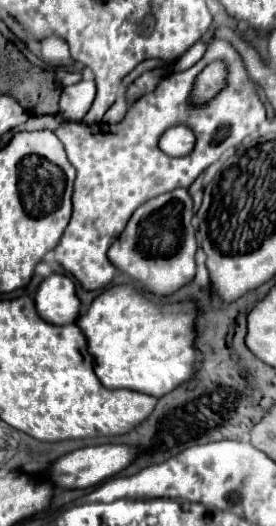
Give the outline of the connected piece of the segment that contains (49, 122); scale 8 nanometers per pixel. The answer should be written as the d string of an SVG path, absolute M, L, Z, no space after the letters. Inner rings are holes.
M36 116L32 118L32 130L58 130L62 122L60 116Z

